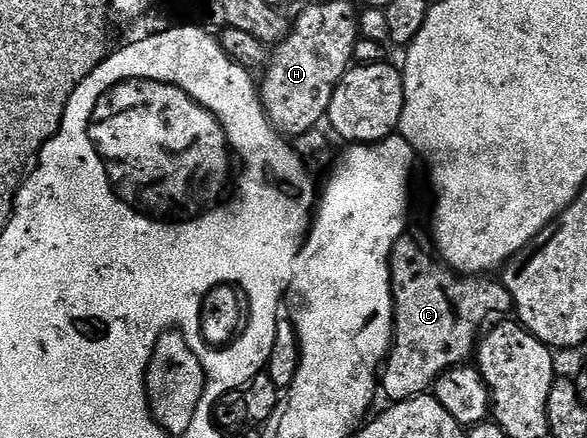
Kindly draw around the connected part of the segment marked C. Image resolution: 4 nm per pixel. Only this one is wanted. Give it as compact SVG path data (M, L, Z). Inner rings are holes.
M399 246L391 254L389 269L393 283L393 347L379 373L379 388L386 401L411 400L426 395L438 378L449 368L458 368L474 355L479 343L477 308L494 308L497 312L510 311L513 299L504 283L480 275L460 275L446 266L432 251L425 248Z

